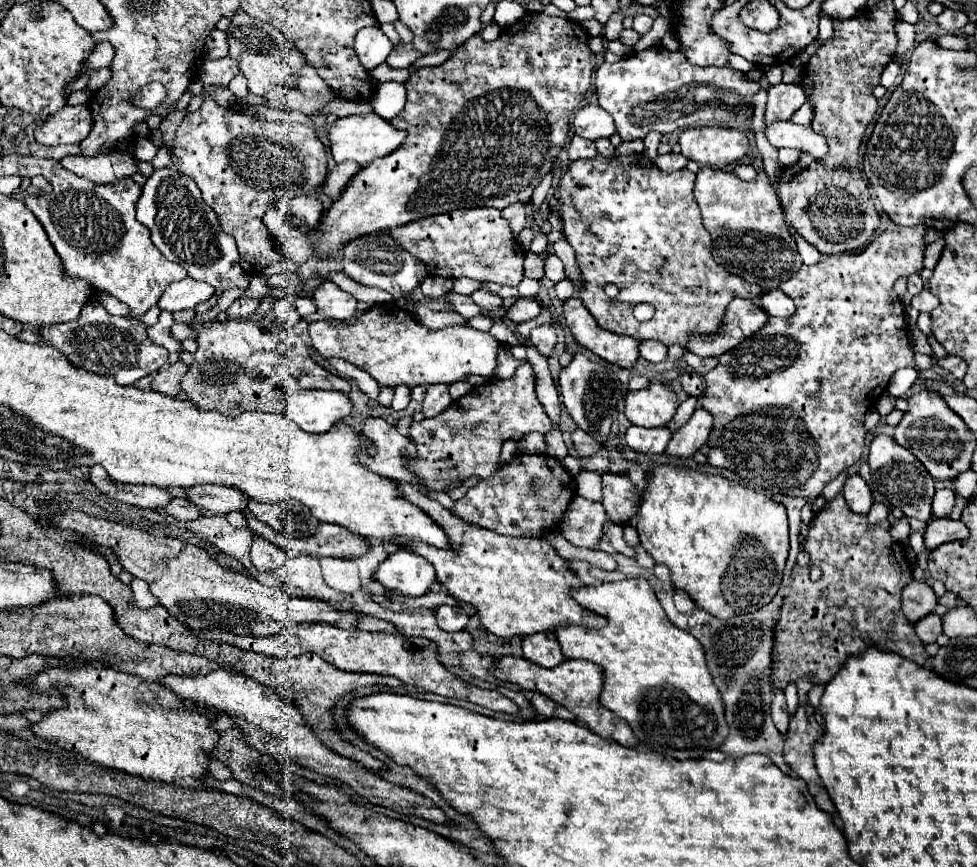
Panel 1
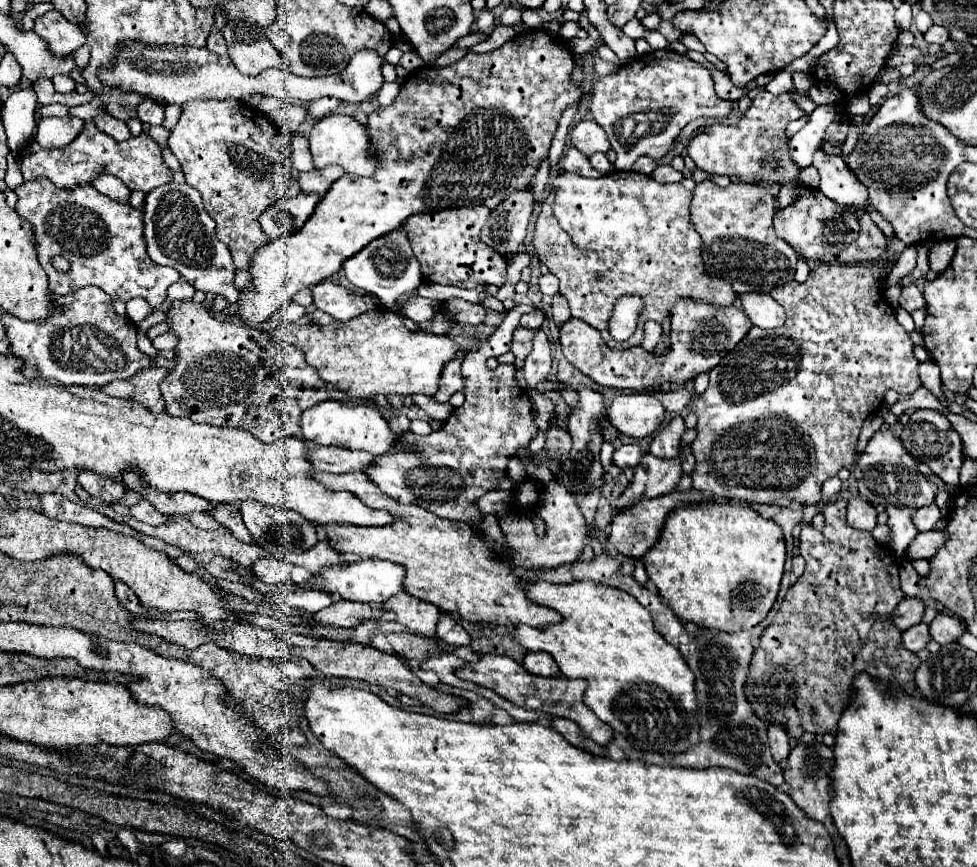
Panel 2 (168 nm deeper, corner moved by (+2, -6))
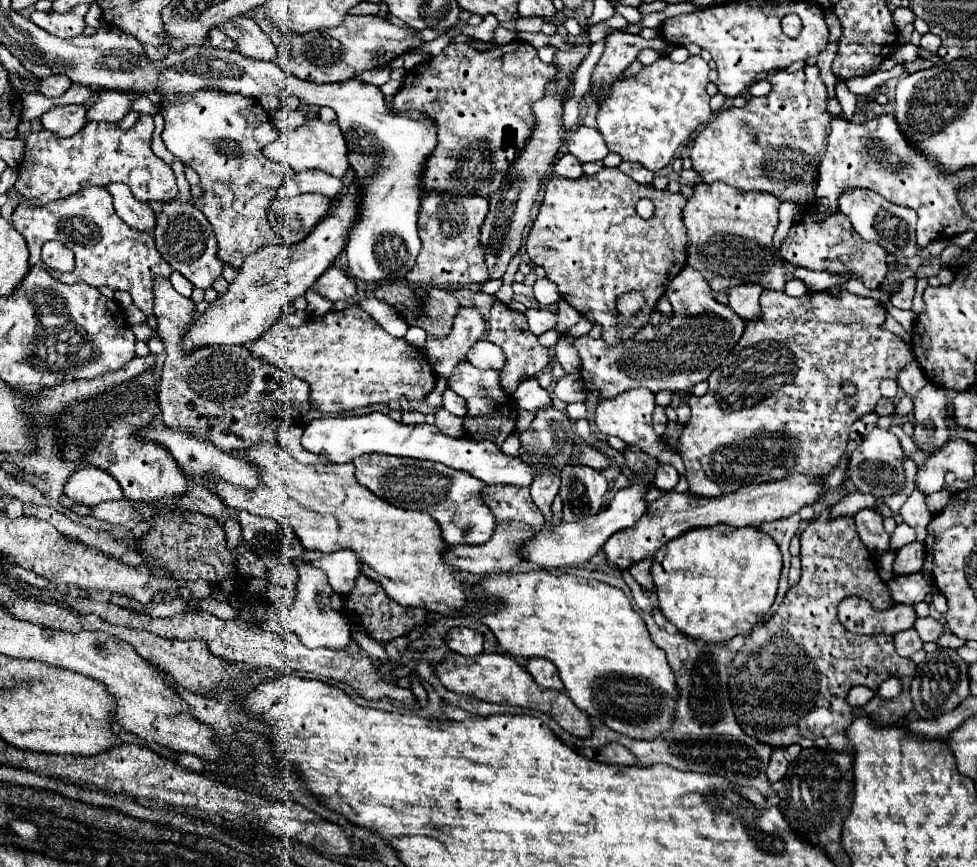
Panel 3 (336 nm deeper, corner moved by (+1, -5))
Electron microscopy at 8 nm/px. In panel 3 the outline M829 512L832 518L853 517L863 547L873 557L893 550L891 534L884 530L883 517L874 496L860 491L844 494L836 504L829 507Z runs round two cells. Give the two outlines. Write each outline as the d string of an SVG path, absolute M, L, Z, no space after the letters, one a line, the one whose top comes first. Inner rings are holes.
M854 491L851 494L844 494L836 504L829 507L829 512L832 518L854 517L863 509L876 509L879 511L878 501L870 494Z
M863 509L853 517L856 532L867 552L877 558L891 548L891 534L884 530L882 514L876 509Z

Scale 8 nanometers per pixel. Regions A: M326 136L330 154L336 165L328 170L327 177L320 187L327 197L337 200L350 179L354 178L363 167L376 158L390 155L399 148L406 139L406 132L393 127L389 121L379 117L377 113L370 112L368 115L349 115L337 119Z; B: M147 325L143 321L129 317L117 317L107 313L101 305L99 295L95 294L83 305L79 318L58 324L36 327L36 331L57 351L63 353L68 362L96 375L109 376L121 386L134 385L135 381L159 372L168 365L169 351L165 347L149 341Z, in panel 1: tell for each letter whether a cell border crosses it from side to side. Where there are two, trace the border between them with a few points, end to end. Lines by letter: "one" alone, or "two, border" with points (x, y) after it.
A: two, border (336, 164), (350, 159), (362, 167)
B: one

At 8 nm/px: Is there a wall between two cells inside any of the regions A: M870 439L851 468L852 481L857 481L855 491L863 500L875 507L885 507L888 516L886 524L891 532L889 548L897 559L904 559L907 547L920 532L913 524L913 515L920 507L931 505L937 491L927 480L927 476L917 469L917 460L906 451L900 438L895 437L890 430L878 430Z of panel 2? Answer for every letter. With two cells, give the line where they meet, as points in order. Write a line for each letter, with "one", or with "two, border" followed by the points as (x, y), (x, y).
A: one

